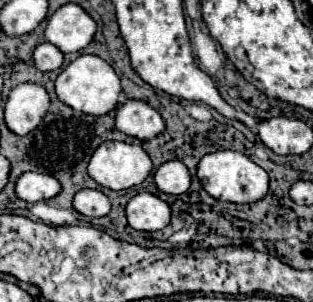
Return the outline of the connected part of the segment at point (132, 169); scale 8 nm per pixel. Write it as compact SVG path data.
M104 142L90 158L88 174L102 188L126 190L142 184L150 174L152 162L148 154L134 144Z

